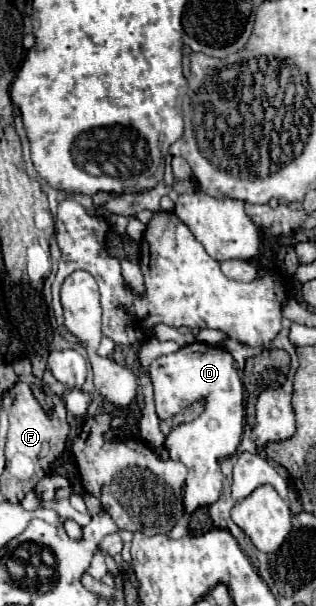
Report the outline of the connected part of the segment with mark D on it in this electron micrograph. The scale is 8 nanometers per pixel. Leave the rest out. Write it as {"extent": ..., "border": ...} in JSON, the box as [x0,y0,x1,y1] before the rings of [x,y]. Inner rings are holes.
{"extent":[153,341,245,513],"border":[[[195,341],[175,353],[161,355],[153,361],[153,387],[155,410],[160,420],[167,420],[181,413],[187,405],[205,399],[205,411],[191,423],[177,425],[165,437],[165,449],[173,461],[181,461],[189,469],[185,483],[185,511],[193,513],[201,505],[211,505],[219,499],[223,473],[219,461],[237,451],[243,433],[245,405],[243,383],[235,369],[235,359],[223,347],[211,347]]]}

